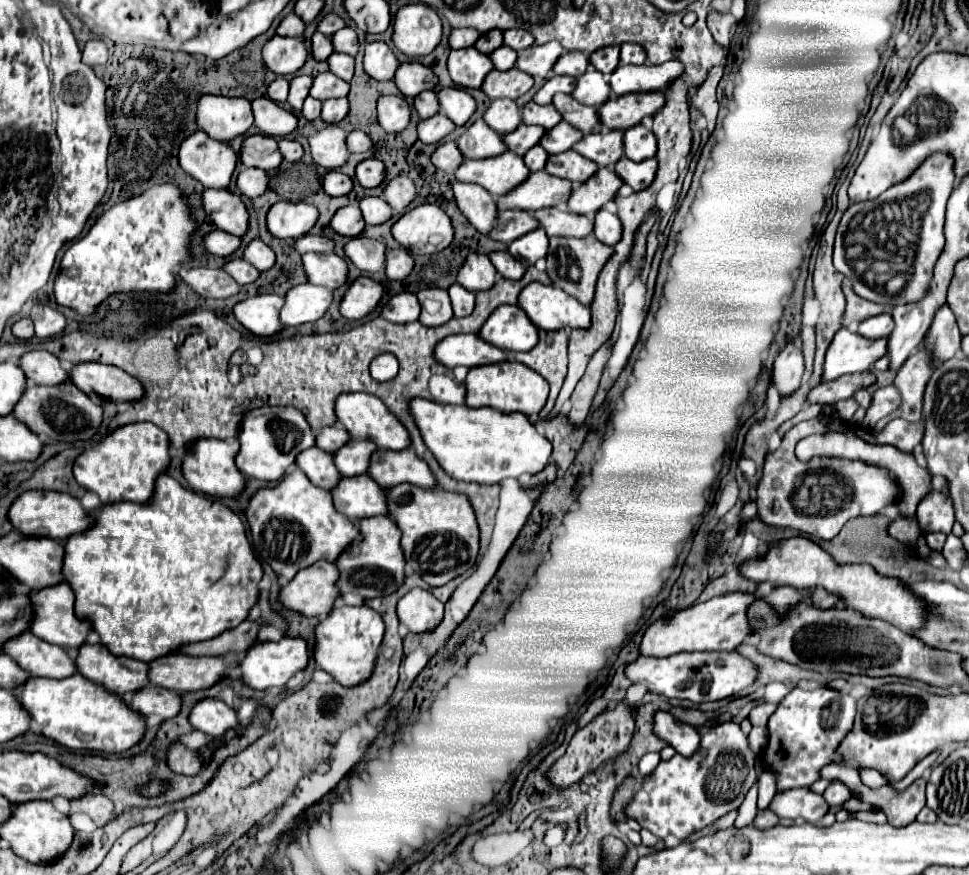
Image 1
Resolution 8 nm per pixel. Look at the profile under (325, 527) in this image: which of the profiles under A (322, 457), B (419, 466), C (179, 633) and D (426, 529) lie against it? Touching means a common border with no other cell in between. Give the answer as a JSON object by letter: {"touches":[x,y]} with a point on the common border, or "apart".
{"A":{"touches":[311,481]},"B":"apart","C":{"touches":[255,554]},"D":"apart"}

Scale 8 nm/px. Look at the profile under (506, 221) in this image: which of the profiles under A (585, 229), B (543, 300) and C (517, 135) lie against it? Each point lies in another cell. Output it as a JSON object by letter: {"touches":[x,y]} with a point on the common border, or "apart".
{"A":{"touches":[535,219]},"B":"apart","C":"apart"}

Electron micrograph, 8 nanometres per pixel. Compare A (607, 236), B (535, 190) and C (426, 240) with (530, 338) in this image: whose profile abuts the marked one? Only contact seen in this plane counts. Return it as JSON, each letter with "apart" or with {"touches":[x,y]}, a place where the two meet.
{"A":"apart","B":"apart","C":"apart"}

